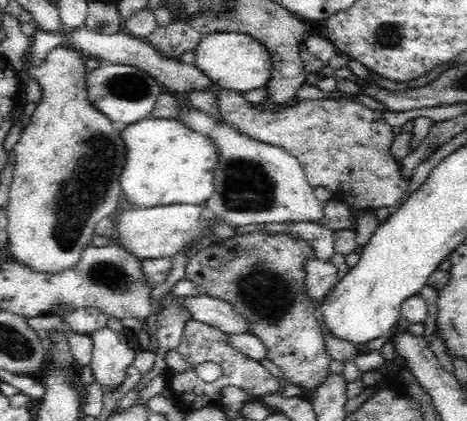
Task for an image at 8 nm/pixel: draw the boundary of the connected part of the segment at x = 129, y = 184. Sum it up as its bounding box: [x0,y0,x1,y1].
[119,117,218,207]

